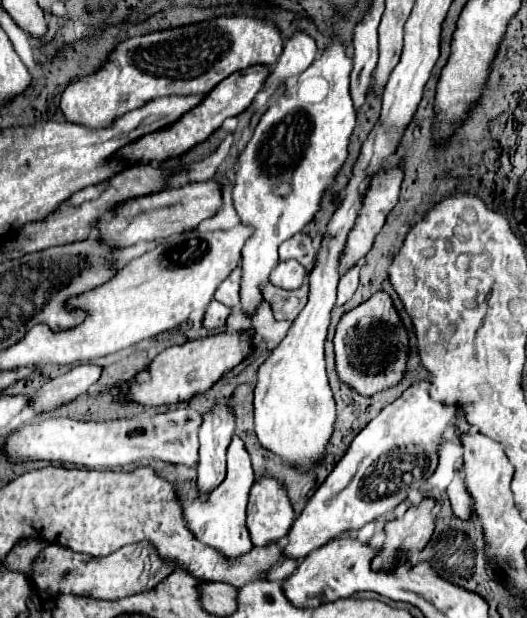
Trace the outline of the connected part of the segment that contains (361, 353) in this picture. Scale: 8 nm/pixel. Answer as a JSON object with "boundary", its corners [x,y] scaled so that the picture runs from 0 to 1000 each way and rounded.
{"boundary":[[[721,471],[698,487],[657,506],[638,532],[638,600],[645,613],[676,629],[691,642],[706,642],[717,633],[755,620],[770,597],[774,581],[774,539],[744,494],[736,474]]]}

